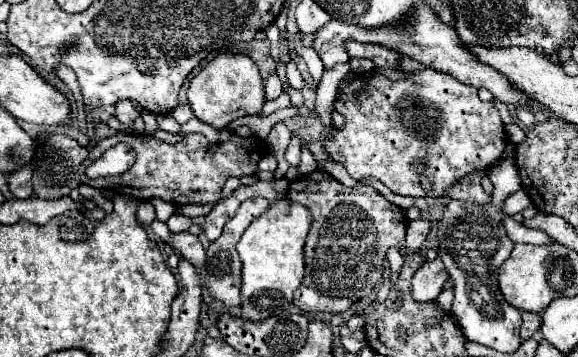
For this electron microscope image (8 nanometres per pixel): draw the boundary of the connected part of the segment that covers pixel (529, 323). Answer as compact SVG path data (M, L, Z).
M522 313L522 329L520 329L520 337L522 339L530 339L538 329L540 329L540 321L542 317L538 313Z

